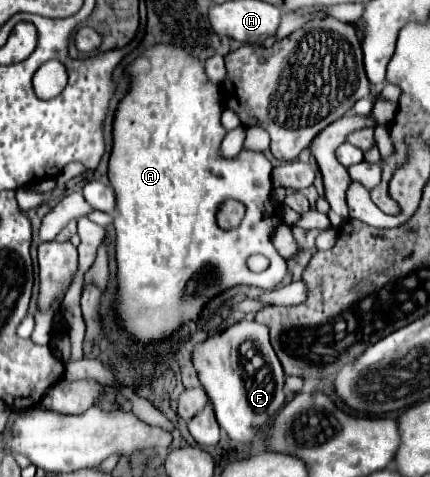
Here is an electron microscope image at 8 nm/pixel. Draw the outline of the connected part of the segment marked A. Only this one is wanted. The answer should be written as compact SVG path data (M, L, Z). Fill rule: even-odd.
M158 44L158 46L152 46L150 50L146 50L130 66L130 74L132 74L132 88L130 88L128 96L120 102L118 112L116 112L116 120L114 120L114 148L112 148L112 156L110 156L110 162L108 162L108 178L110 178L112 188L116 190L116 210L118 210L118 214L114 218L116 266L118 266L118 270L116 270L118 282L116 282L116 296L114 296L114 322L116 322L116 326L118 326L118 330L122 334L126 334L126 336L130 336L134 340L136 346L152 348L156 344L172 340L172 336L182 326L186 326L188 322L198 324L204 306L212 298L216 298L218 294L234 288L234 286L256 286L256 288L262 288L262 290L276 290L276 288L280 288L282 280L288 274L288 266L286 266L286 260L274 250L274 244L272 244L274 230L284 222L282 220L282 206L274 198L272 164L270 164L270 160L262 152L252 152L252 150L242 150L234 158L224 158L220 154L220 146L222 146L222 140L226 136L226 128L220 122L220 114L222 114L224 106L222 106L220 88L208 80L208 76L204 74L204 66L196 58L190 58L188 54L178 50L176 46L162 46L162 44ZM226 198L244 198L244 204L246 204L246 216L244 216L242 224L238 228L230 230L230 232L218 228L218 224L216 224L216 210L218 210L218 206ZM254 252L260 252L260 254L268 256L268 260L270 260L270 266L264 272L260 272L260 274L254 274L254 272L250 272L246 268L246 258L250 254L254 254Z

